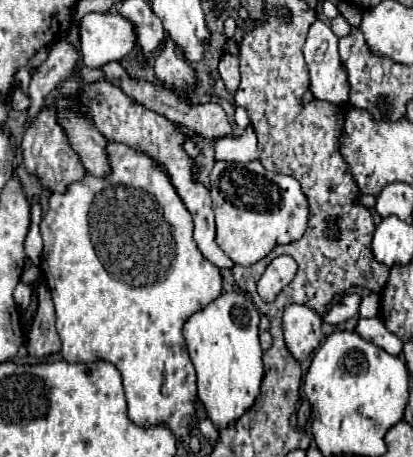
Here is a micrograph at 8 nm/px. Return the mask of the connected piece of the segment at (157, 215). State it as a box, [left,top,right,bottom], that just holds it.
[40,144,222,438]

